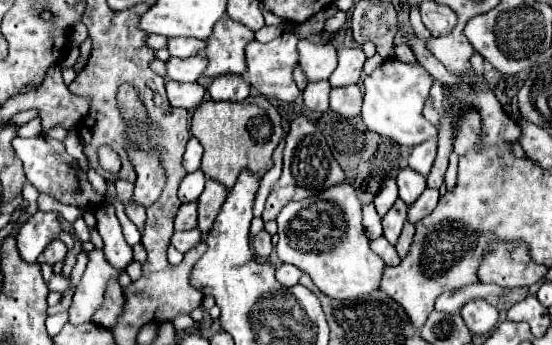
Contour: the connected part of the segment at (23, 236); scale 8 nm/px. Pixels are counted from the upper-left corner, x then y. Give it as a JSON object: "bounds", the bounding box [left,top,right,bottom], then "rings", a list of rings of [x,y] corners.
{"bounds":[17,210,61,262],"rings":[[[37,210],[19,230],[17,248],[27,262],[35,262],[37,256],[53,242],[61,232],[61,216],[57,212]]]}

